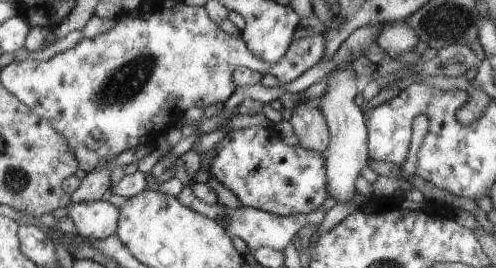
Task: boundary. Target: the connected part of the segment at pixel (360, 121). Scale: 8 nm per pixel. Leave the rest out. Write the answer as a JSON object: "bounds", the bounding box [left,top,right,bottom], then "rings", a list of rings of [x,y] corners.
{"bounds":[317,62,369,204],"rings":[[[343,62],[326,74],[326,90],[317,105],[324,114],[330,134],[327,155],[325,158],[326,182],[328,195],[340,204],[350,204],[356,194],[356,179],[360,171],[368,166],[369,154],[367,148],[368,129],[362,116],[363,110],[356,104],[354,98],[357,90],[358,74],[352,67],[353,62]]]}

